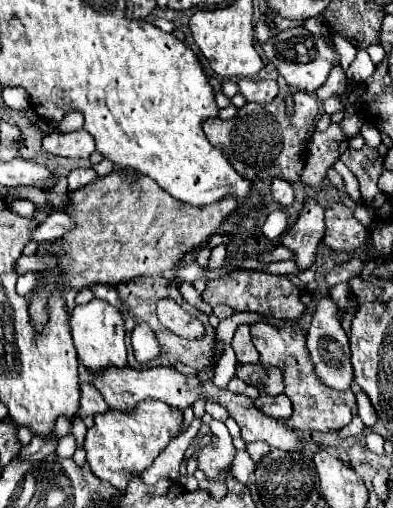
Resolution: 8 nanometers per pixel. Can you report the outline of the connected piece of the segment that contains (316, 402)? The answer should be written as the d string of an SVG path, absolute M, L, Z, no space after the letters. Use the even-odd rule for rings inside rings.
M252 325L252 343L260 353L260 363L264 367L276 365L284 371L284 393L290 397L294 413L290 417L290 425L296 429L310 431L336 431L346 427L356 415L356 399L352 391L332 391L326 387L314 373L314 365L310 361L306 349L306 337L300 329L292 327L274 327L274 325Z

